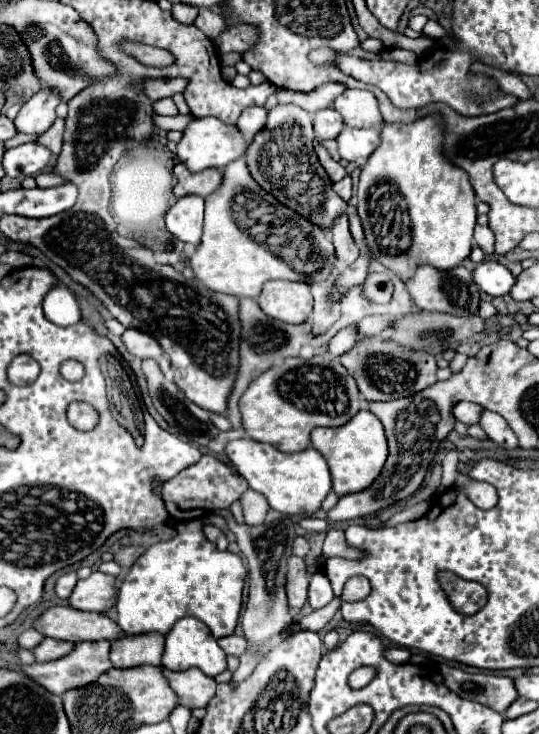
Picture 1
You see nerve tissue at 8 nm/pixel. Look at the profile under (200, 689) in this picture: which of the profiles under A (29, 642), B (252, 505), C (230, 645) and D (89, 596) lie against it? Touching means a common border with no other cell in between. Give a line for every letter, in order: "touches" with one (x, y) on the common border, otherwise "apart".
A: apart
B: apart
C: apart
D: apart

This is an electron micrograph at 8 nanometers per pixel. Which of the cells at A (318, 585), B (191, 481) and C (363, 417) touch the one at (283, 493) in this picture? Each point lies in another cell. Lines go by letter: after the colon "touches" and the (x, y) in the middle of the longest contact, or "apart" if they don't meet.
A: apart
B: touches (239, 474)
C: touches (326, 463)

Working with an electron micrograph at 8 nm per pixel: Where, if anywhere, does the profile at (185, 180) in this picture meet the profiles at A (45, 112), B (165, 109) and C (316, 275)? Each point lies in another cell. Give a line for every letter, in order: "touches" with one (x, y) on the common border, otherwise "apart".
A: apart
B: apart
C: touches (219, 185)

